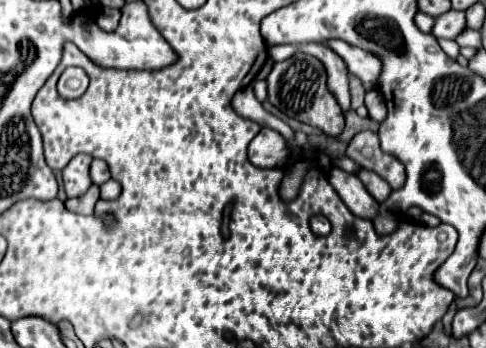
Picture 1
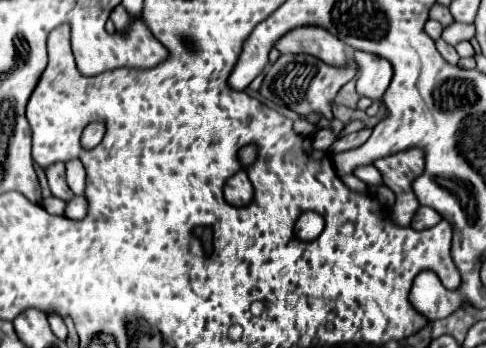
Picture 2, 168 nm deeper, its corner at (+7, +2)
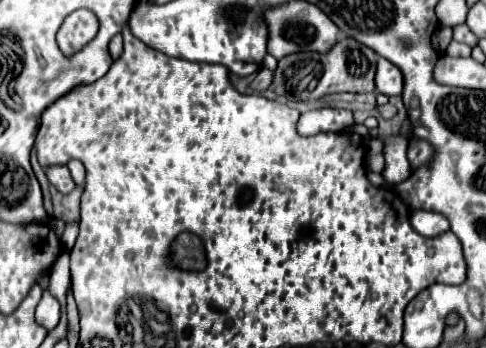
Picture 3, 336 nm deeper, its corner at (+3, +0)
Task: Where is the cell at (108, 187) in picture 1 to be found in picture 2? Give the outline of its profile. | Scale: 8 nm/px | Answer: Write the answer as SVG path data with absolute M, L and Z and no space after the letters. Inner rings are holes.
M72 197L66 203L64 217L72 219L72 221L80 221L80 219L84 219L84 215L86 215L86 199L84 197Z

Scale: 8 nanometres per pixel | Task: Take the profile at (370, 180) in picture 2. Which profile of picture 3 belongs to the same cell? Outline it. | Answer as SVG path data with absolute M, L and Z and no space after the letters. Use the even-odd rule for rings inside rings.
M396 135L384 137L384 171L382 171L382 177L388 185L402 183L412 173L410 163L406 159L406 147L408 147L408 141L402 137L396 137Z

